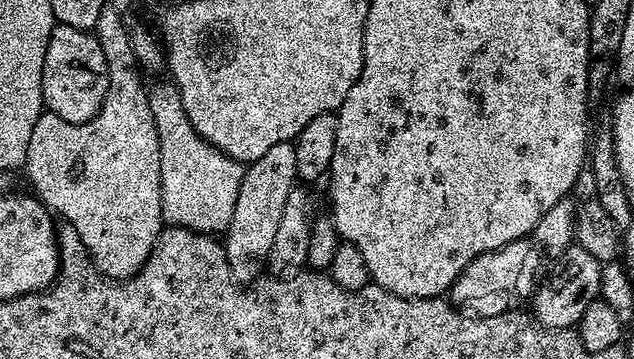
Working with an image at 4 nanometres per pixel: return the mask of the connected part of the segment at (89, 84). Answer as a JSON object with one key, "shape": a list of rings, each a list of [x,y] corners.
{"shape":[[[54,25],[51,40],[47,44],[47,56],[43,60],[43,100],[48,113],[59,116],[68,122],[90,122],[101,110],[103,100],[109,91],[109,60],[99,44],[96,33]]]}

